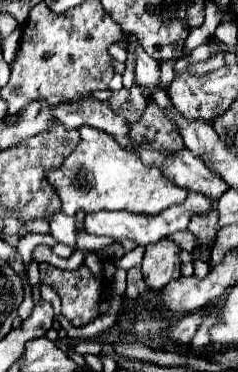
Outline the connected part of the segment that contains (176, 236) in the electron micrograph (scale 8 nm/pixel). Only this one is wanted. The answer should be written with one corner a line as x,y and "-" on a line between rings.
177,231
168,235
167,238
174,241
185,251
193,251
193,247
195,247
195,237
189,231

